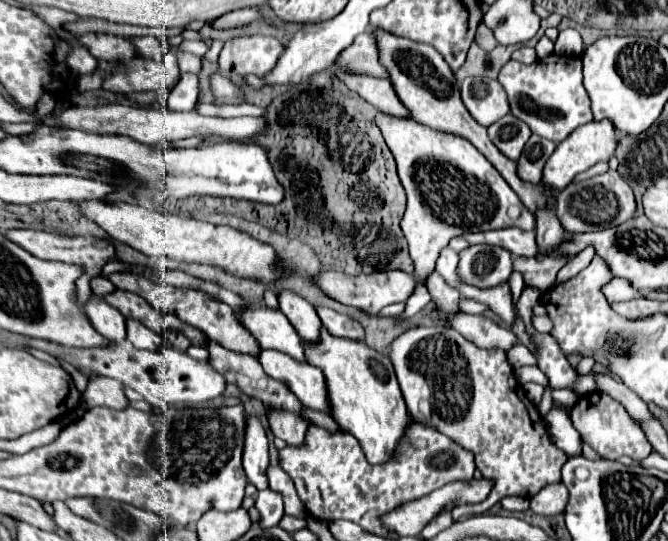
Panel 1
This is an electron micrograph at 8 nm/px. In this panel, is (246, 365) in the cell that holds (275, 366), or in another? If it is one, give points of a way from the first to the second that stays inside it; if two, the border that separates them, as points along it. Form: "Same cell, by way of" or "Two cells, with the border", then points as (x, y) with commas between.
Two cells, with the border (257, 357), (262, 369), (271, 378), (286, 384), (304, 407)

